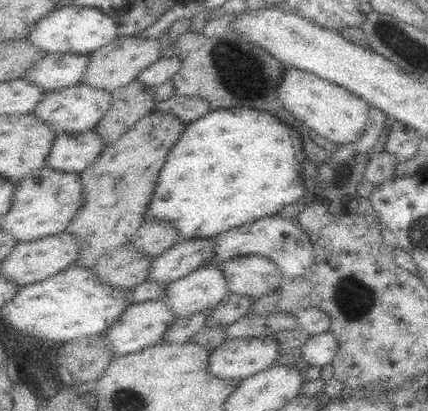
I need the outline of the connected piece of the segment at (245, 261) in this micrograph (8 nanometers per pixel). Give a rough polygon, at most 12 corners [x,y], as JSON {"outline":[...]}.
{"outline":[[236,256],[219,270],[227,293],[252,300],[276,290],[279,266]]}

